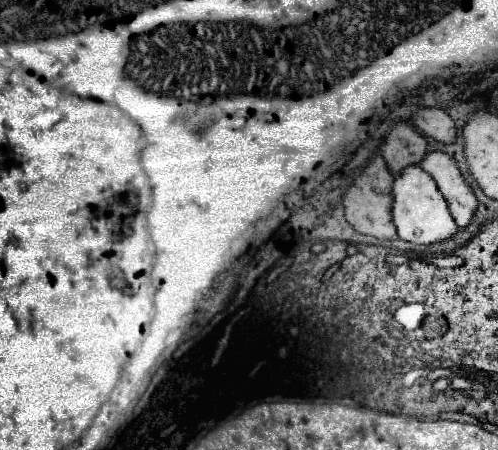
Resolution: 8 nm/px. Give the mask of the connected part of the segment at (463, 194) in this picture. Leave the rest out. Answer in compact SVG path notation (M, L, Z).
M430 151L426 161L422 161L422 169L436 181L440 193L446 197L456 225L468 227L478 209L478 199L470 185L464 181L456 163L440 151Z

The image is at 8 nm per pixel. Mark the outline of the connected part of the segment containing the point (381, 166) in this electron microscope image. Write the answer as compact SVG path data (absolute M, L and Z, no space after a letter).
M374 157L370 165L362 171L362 175L354 181L354 185L348 189L344 197L344 207L346 207L346 221L364 235L372 235L378 239L398 239L394 221L392 221L392 185L394 185L394 175L388 173L386 161L382 157Z

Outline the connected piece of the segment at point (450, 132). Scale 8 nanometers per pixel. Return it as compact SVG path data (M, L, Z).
M422 109L414 115L414 123L418 131L422 131L426 137L432 137L440 143L454 143L458 129L454 121L448 117L446 111L440 109Z

